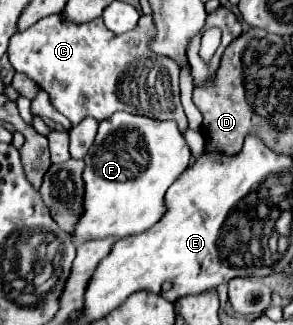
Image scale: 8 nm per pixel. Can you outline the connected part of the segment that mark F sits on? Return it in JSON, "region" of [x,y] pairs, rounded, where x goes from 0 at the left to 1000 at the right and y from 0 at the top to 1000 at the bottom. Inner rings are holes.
{"region":[[[392,348],[379,366],[358,366],[338,385],[338,409],[324,440],[311,446],[304,471],[290,477],[290,655],[276,662],[256,723],[276,735],[352,735],[352,729],[440,729],[461,717],[488,717],[515,692],[529,692],[563,643],[563,594],[584,575],[584,563],[645,514],[652,502],[652,458],[611,409],[611,391],[597,372],[529,372],[515,360],[481,354],[440,354],[440,348]],[[420,391],[454,391],[454,415],[468,422],[468,452],[454,452],[454,434],[379,434]]]}

